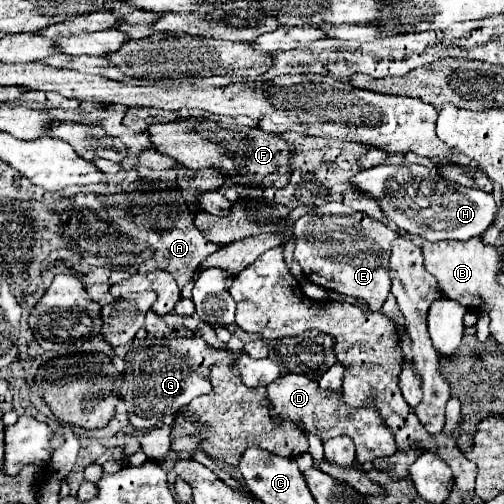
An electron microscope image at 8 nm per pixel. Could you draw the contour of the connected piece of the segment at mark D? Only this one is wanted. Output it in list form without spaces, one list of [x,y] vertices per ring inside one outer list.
[[[288,373],[276,379],[276,383],[270,383],[266,387],[266,401],[270,405],[270,415],[274,421],[292,421],[298,429],[318,435],[322,441],[348,435],[356,445],[358,463],[374,461],[378,457],[390,457],[396,453],[394,435],[384,427],[384,421],[376,415],[376,407],[368,405],[362,409],[352,409],[342,401],[340,393],[322,391],[318,387],[318,381],[312,381],[310,377]]]

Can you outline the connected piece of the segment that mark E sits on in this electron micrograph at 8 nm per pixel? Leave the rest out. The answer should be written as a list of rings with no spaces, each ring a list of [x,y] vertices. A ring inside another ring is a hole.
[[[306,213],[294,225],[294,259],[300,263],[306,279],[318,287],[338,291],[362,299],[370,311],[380,311],[390,293],[388,259],[392,253],[392,241],[396,231],[390,231],[384,223],[364,215],[316,215]],[[380,245],[380,253],[376,247]]]

